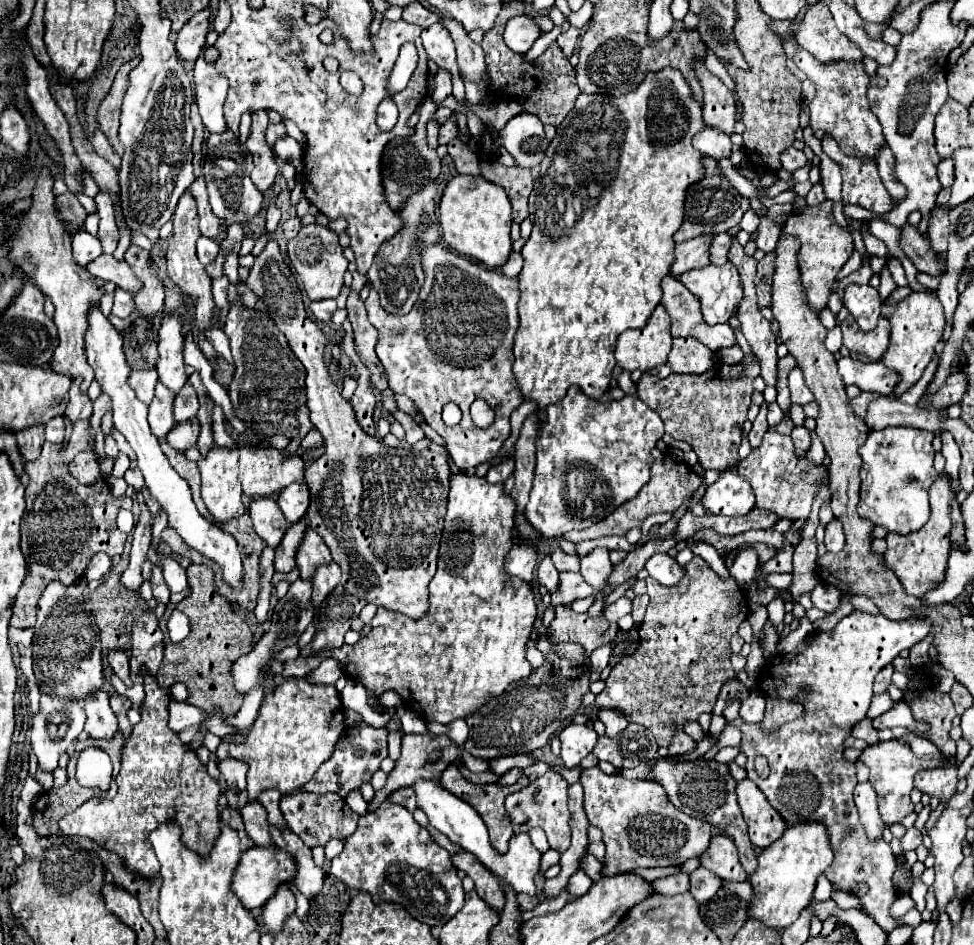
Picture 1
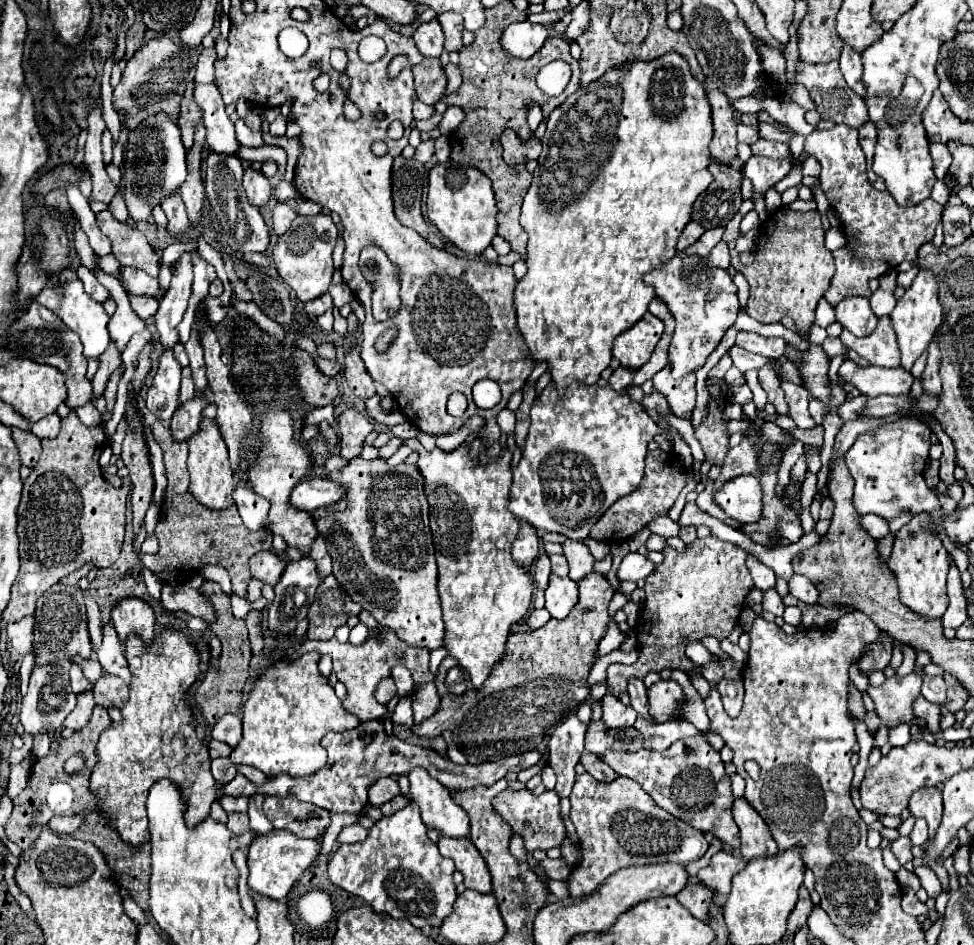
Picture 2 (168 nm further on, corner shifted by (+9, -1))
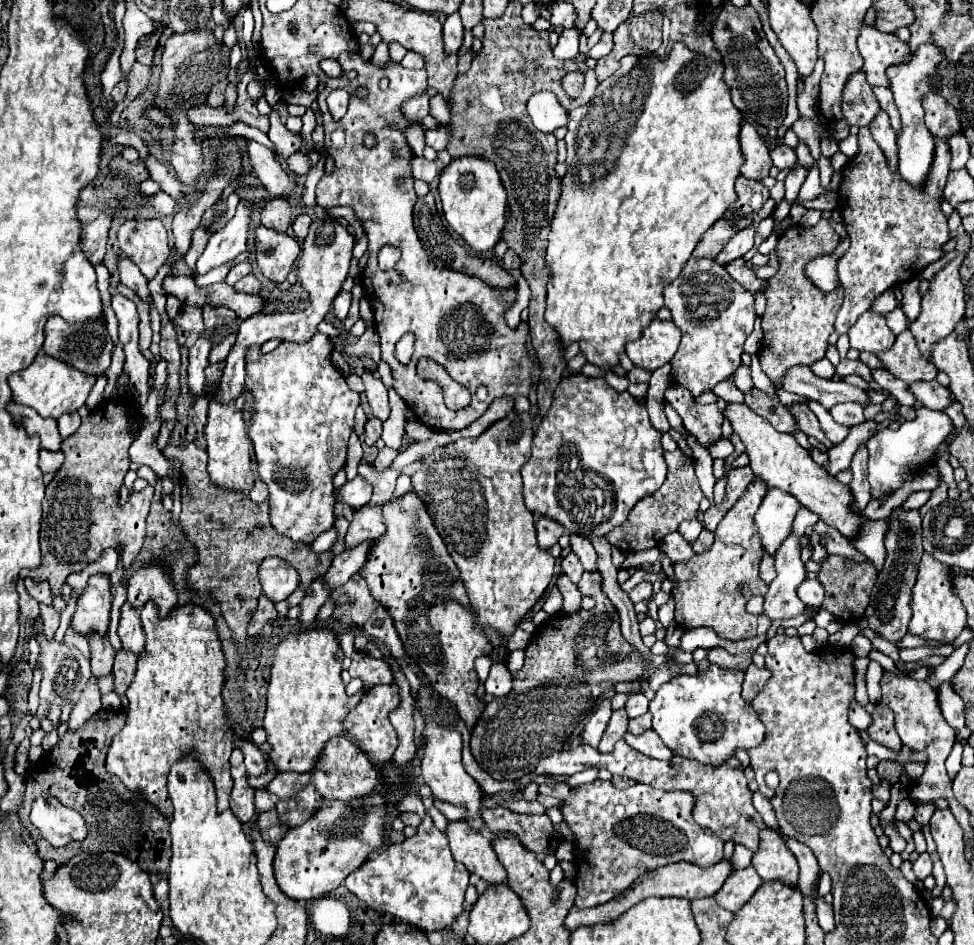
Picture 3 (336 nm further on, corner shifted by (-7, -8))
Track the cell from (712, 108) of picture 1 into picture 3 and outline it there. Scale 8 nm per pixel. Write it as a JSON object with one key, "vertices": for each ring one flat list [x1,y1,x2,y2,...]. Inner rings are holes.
{"vertices":[[750,123,742,125,740,145,742,145,744,159,746,159,746,163,740,167,740,173,746,179,756,179,756,181,762,181,764,177,768,177,768,171,772,167,770,149,766,147,762,137]]}

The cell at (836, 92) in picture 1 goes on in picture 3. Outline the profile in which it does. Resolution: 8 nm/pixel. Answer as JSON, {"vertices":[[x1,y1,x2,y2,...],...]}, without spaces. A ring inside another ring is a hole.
{"vertices":[[862,71,850,77,844,91,842,109,844,109,844,119,848,121,848,125,858,125,858,127,868,125,880,111,880,105,872,93,872,87,868,85]]}

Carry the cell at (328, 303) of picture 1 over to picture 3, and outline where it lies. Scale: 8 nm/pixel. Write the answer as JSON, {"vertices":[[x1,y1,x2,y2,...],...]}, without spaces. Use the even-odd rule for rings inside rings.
{"vertices":[[340,291,338,295,336,295,336,299,334,299,334,313,336,313,336,317,340,319,340,321,344,321,344,317,346,317,346,313,348,313,348,309,350,309,350,303,352,303,352,293,350,291]]}

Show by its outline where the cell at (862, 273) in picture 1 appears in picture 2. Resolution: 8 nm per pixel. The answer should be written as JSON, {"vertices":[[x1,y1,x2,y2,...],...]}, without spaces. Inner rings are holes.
{"vertices":[[882,316,878,320,876,330,870,336,856,338,852,332,842,330,840,334,842,344,848,350,858,352,864,360,868,360,874,366,884,366,884,368,898,368,900,362,900,350,896,346,896,334,890,326,890,318]]}

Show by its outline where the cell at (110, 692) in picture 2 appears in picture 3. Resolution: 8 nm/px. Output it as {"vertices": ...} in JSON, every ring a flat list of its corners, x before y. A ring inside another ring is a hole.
{"vertices":[[120,649,116,651,116,659,114,659,114,675,116,675,116,693,124,695,134,673,136,673,136,653,132,653,130,649]]}

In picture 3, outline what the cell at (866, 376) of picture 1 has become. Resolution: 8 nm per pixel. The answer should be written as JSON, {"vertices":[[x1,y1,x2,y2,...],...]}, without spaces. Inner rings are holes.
{"vertices":[[924,381,924,383,910,385,910,391,928,409,940,409,940,411,944,411,948,405,954,403,954,397,952,397,950,389,942,387,938,381]]}

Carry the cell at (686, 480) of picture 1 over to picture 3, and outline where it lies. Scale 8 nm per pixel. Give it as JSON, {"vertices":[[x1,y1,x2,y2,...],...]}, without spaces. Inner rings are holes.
{"vertices":[[680,449,665,452,664,458,668,468,666,483,658,491,654,491,652,495,644,497,638,505,634,505,628,519,622,525,614,527,606,535,610,545,618,547,624,553,634,553,634,551,658,547,662,543,662,539,668,533,676,531,682,521,698,517,698,503,702,499,702,491,700,491,696,475,694,475,694,461,690,457,686,457]]}

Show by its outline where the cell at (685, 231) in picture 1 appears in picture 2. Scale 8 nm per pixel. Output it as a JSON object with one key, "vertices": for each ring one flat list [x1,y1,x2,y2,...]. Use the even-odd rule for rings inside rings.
{"vertices":[[688,222,688,224,684,226,680,238,678,238,678,244,676,244,678,252,682,252,682,250,688,248,690,244,694,244,702,234,704,234,704,228,702,228,702,226,696,226,696,222]]}

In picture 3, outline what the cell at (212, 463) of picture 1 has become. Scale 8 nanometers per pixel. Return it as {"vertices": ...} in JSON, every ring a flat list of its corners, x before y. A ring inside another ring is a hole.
{"vertices":[[210,395,210,411,206,423,206,441,208,441,208,473,212,481,224,489,236,489,248,493,254,485,254,475,250,467,250,439,246,433,246,421,240,409,236,409,234,401,222,405]]}

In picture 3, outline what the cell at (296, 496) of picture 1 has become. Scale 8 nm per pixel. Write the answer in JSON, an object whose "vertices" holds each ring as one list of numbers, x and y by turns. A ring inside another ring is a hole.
{"vertices":[[360,475,348,481,340,491,336,491,336,501,346,501,354,509,360,509,362,505,366,505,370,497,372,497,372,485,366,483]]}

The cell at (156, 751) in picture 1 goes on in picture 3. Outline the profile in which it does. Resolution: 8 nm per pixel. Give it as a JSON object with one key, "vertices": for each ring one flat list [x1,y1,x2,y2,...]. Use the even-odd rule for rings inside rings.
{"vertices":[[152,601,142,607,140,617,146,645,138,655,138,671,126,691,130,701,128,719,110,743,106,769,116,773,128,789,144,793,171,820,174,809,166,789,168,771,180,757,196,753,196,759,206,763,214,779,218,809,224,811,232,791,228,761,234,749,234,731,228,725,222,701,224,653,214,617,204,607,190,603,160,617]]}

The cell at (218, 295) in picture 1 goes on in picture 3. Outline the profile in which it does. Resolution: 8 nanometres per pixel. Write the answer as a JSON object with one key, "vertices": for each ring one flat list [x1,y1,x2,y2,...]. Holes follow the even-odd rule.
{"vertices":[[248,275,244,279,240,279,236,285,234,285,238,291,246,291,246,293,260,293,262,289,262,283,254,277,254,275]]}

